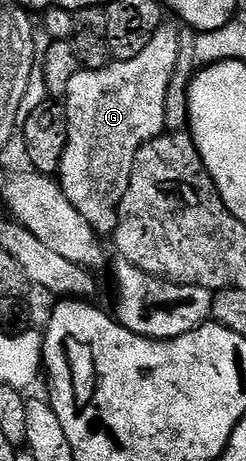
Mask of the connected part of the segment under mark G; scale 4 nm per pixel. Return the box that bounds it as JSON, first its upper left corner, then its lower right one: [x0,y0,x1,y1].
[58,22,180,234]

